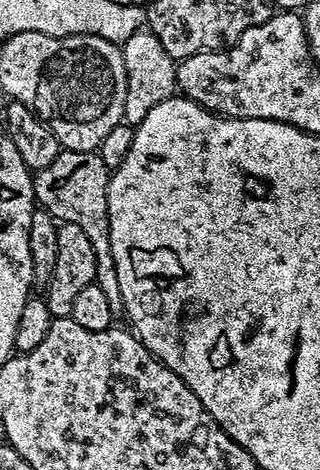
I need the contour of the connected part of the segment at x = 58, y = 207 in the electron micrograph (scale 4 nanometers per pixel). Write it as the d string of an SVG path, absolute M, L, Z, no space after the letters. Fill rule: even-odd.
M61 149L58 156L54 156L54 160L50 160L50 164L46 164L46 168L35 171L32 179L32 193L35 201L38 203L39 209L48 210L55 216L57 223L69 222L70 224L78 224L78 228L82 228L82 232L86 232L86 237L90 239L90 248L94 248L94 264L96 265L96 280L98 288L102 288L102 293L106 295L106 301L110 304L110 312L113 316L124 314L124 301L122 300L122 288L118 288L118 268L114 268L114 252L110 248L110 216L108 215L108 179L110 171L106 168L106 164L102 164L102 156L95 150L90 152L74 152L73 150Z

